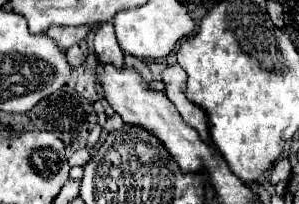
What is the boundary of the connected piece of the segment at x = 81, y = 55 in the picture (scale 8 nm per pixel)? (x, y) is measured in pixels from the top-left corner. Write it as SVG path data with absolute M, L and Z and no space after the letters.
M81 41L81 43L73 45L71 49L67 49L67 61L71 63L71 67L79 67L85 57L87 57L87 43L85 41Z

